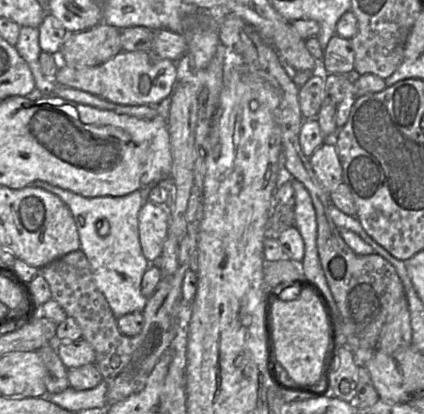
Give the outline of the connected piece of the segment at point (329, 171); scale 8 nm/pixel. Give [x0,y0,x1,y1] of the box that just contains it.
[309,143,342,192]

